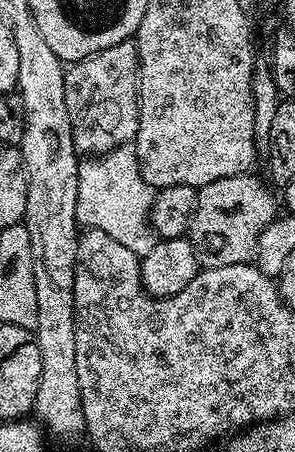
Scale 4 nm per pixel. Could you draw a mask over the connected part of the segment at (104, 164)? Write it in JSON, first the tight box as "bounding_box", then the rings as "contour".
{"bounding_box":[77,146,156,257],"contour":[[[133,146],[118,147],[106,155],[90,157],[79,166],[77,218],[87,228],[95,227],[108,237],[116,237],[120,245],[128,245],[140,257],[154,248],[156,235],[148,222],[155,192],[144,181],[138,169]]]}

